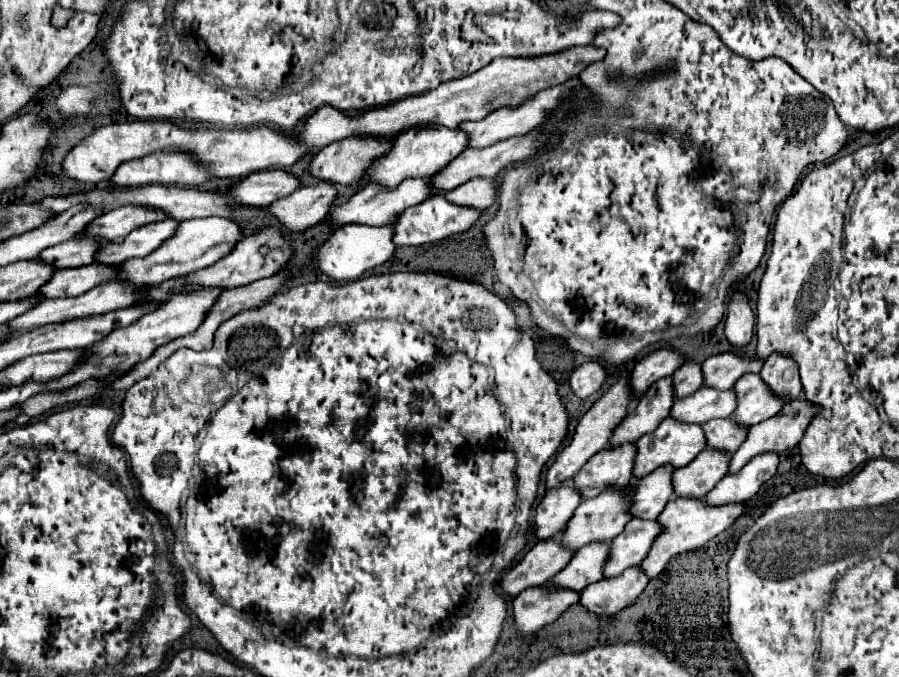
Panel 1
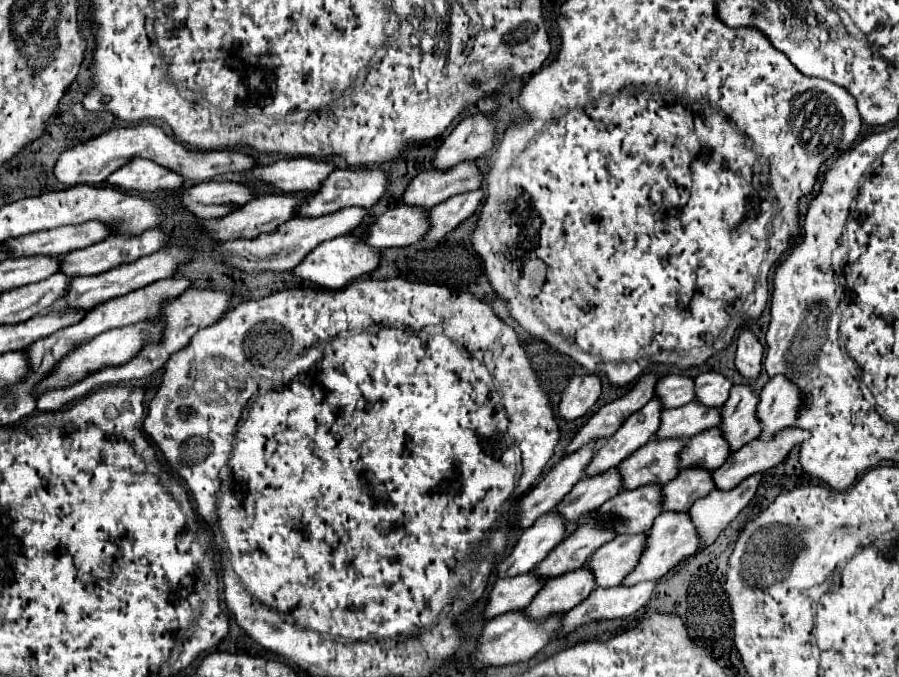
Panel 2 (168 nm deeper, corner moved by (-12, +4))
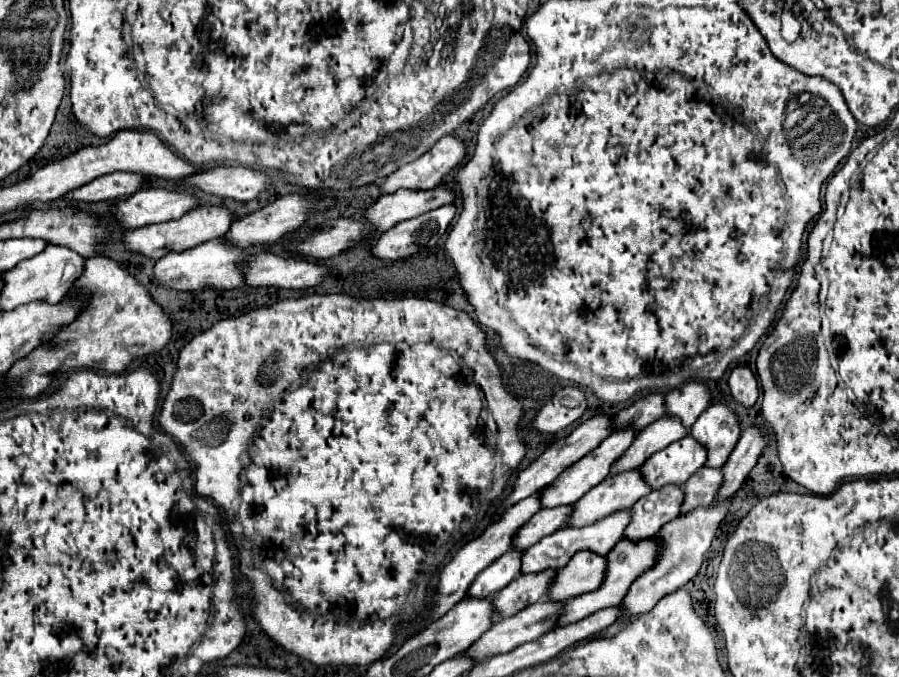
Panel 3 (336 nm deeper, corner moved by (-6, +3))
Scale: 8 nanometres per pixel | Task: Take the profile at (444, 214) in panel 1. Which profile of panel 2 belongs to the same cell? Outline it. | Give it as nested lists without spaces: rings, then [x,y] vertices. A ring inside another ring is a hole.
[[[399,205],[385,211],[367,231],[365,243],[377,249],[407,247],[425,239],[431,231],[429,209],[419,205]]]

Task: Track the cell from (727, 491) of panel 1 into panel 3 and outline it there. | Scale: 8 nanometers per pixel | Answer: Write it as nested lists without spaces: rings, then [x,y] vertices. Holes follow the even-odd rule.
[[[727,500],[727,504],[723,504],[723,508],[697,508],[695,512],[691,512],[691,516],[679,516],[675,520],[671,520],[669,524],[665,524],[655,538],[661,542],[661,552],[655,560],[655,566],[649,568],[647,572],[643,572],[629,588],[627,596],[621,602],[623,608],[623,616],[641,616],[647,614],[661,598],[663,594],[669,594],[671,590],[677,590],[681,586],[685,586],[701,568],[705,552],[711,546],[711,540],[715,538],[715,532],[721,524],[721,520],[727,514],[731,500]]]

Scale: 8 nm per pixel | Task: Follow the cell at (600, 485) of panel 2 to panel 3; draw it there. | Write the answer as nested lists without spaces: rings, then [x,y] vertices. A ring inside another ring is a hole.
[[[559,506],[559,508],[543,508],[539,510],[529,522],[525,522],[513,542],[511,548],[519,548],[519,552],[531,548],[533,544],[537,544],[541,538],[553,534],[555,530],[559,530],[563,526],[563,520],[567,520],[567,512],[571,510],[571,506]]]

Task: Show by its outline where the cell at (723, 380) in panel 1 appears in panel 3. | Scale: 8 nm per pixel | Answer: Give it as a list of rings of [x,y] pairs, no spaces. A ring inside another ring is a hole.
[[[687,382],[665,396],[665,414],[679,418],[685,428],[699,418],[701,412],[707,410],[711,402],[711,394],[701,382]]]

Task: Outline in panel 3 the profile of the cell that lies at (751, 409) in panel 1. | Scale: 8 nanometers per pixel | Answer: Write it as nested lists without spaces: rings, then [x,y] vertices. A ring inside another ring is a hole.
[[[713,404],[697,418],[689,434],[707,448],[705,466],[721,468],[735,448],[741,430],[737,416],[725,404]]]

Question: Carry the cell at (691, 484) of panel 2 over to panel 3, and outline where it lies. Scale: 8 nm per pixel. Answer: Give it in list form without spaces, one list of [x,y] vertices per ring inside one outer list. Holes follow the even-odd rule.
[[[667,486],[643,496],[631,508],[631,522],[627,524],[623,538],[641,542],[655,536],[663,524],[679,516],[679,500],[683,500],[683,490],[679,486]]]

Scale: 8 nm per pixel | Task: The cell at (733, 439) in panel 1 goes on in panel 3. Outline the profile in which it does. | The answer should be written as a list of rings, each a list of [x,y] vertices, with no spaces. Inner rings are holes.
[[[685,436],[653,454],[639,472],[651,490],[659,490],[667,484],[683,486],[703,466],[703,460],[707,460],[703,446],[691,440],[691,436]]]

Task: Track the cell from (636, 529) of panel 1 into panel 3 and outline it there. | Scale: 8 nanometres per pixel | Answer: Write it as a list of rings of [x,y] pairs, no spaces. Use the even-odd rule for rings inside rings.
[[[579,552],[563,568],[559,568],[549,584],[547,596],[551,602],[565,602],[573,596],[593,592],[603,582],[605,558],[593,552]]]

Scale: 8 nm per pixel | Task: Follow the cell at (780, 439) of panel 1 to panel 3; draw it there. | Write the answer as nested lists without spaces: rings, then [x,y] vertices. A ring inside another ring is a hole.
[[[699,468],[687,484],[683,484],[683,504],[681,504],[681,514],[689,514],[691,510],[699,506],[709,506],[711,500],[715,498],[715,492],[719,490],[719,484],[723,482],[723,476],[719,476],[721,468]]]

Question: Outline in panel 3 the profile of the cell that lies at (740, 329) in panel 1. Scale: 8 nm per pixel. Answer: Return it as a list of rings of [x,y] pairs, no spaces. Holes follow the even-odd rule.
[[[737,366],[731,376],[729,376],[729,388],[733,398],[743,404],[745,408],[753,408],[759,396],[759,388],[757,388],[757,378],[753,376],[753,372],[747,366]]]

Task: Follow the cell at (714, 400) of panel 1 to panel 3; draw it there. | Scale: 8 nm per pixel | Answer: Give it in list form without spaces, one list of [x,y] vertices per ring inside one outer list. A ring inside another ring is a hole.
[[[663,416],[655,420],[655,424],[649,424],[647,428],[643,428],[643,432],[635,434],[633,444],[613,464],[611,474],[621,474],[627,470],[639,468],[649,456],[663,450],[671,442],[683,438],[685,434],[689,434],[689,430],[685,430],[683,424],[679,424],[679,420],[671,420],[671,416]]]

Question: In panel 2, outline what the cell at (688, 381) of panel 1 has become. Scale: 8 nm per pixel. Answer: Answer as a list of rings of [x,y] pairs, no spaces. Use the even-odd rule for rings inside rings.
[[[667,375],[657,385],[655,393],[657,393],[657,397],[661,397],[661,401],[663,401],[663,405],[667,409],[681,407],[681,405],[685,405],[685,403],[695,399],[693,377],[687,377],[687,375]]]

